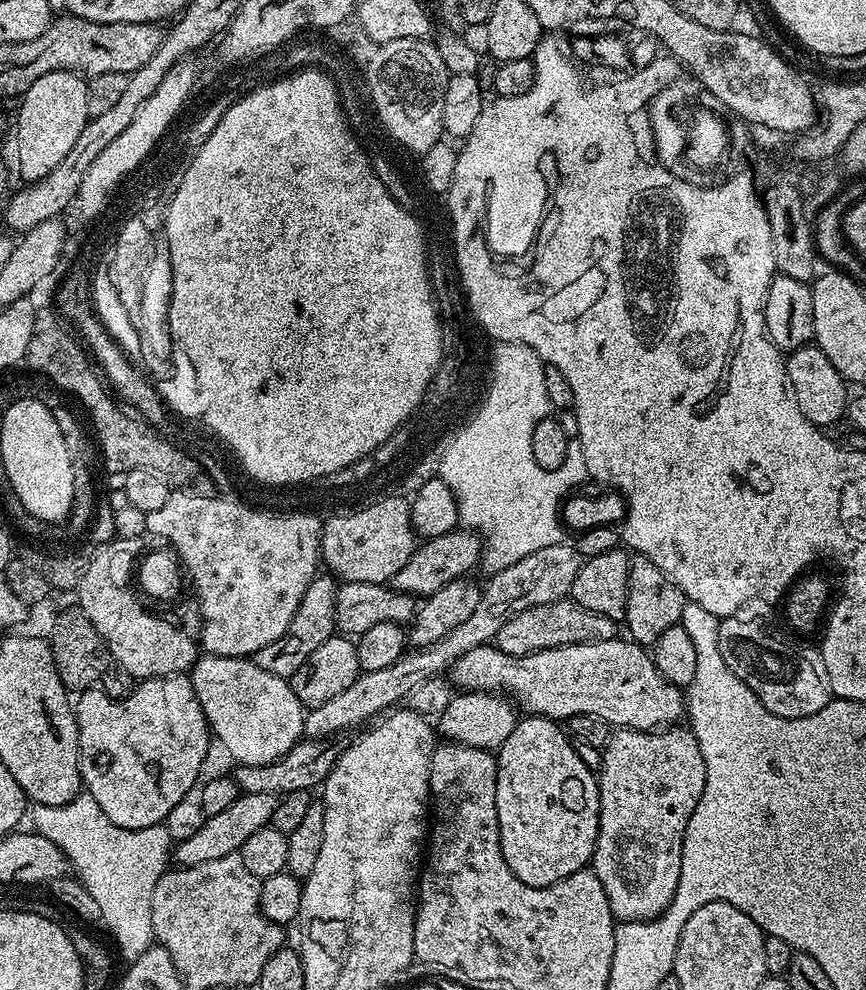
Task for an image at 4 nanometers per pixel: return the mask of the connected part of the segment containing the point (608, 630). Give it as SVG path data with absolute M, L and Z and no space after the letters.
M571 598L522 610L518 616L520 620L514 617L510 618L512 624L506 622L508 628L502 626L504 632L498 630L494 641L495 647L501 648L511 656L525 656L531 652L540 652L544 648L561 648L564 644L589 644L595 640L615 640L618 636L617 621L594 610L586 610Z

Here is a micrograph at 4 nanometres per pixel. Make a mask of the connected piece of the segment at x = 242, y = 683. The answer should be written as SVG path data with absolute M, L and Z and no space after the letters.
M205 653L192 665L190 679L215 739L217 736L237 765L262 766L280 760L304 736L306 709L294 694L291 683L285 677L262 670L255 659Z

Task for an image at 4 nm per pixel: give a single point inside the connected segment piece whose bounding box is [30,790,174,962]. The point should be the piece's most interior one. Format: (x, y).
(120, 867)

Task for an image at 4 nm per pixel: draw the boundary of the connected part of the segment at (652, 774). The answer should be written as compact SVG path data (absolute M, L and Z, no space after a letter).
M672 726L667 730L641 730L638 728L622 728L613 731L610 742L602 749L604 761L598 773L600 785L600 825L598 838L594 846L594 854L590 861L591 871L596 873L598 882L602 882L602 890L606 890L606 898L610 902L610 910L617 921L653 920L664 913L664 907L674 898L674 890L678 886L678 874L682 866L682 842L686 834L686 826L690 822L690 814L694 814L694 806L698 806L698 798L702 798L702 790L706 786L706 762L702 758L702 750L698 746L698 738L687 727Z

